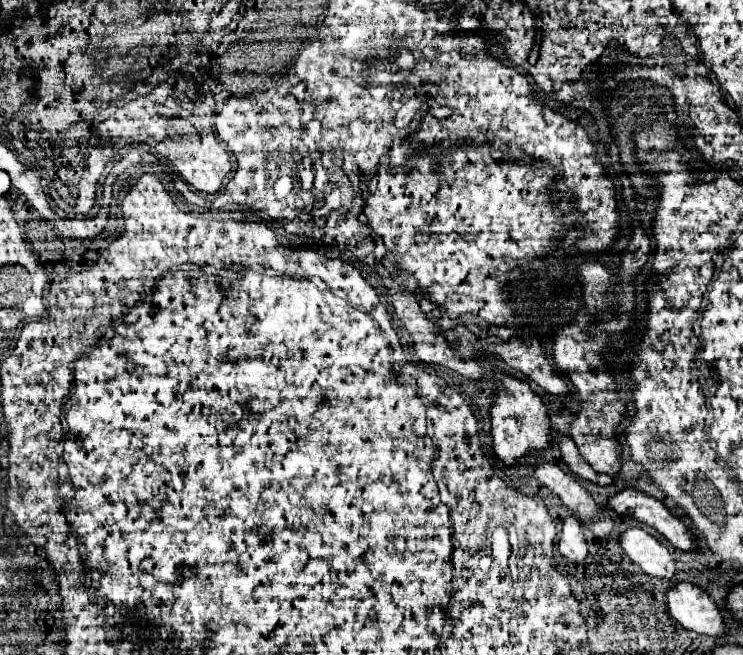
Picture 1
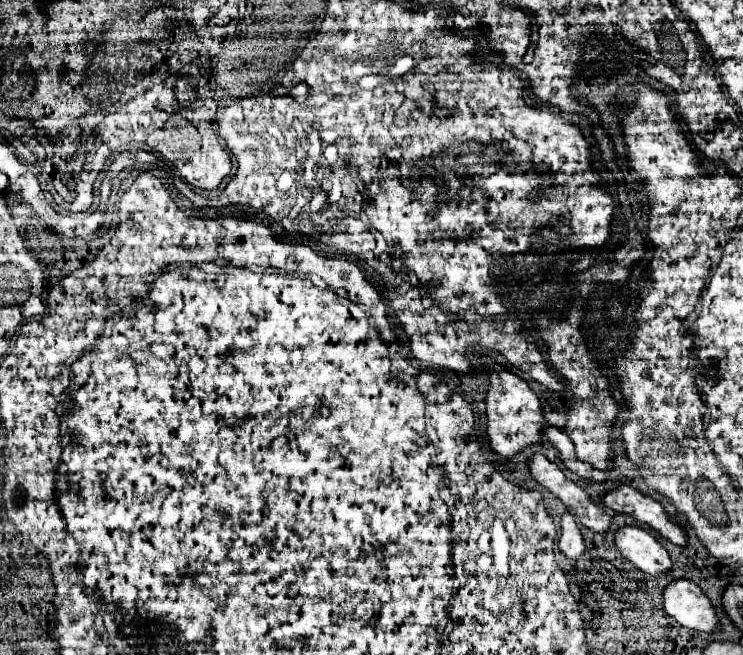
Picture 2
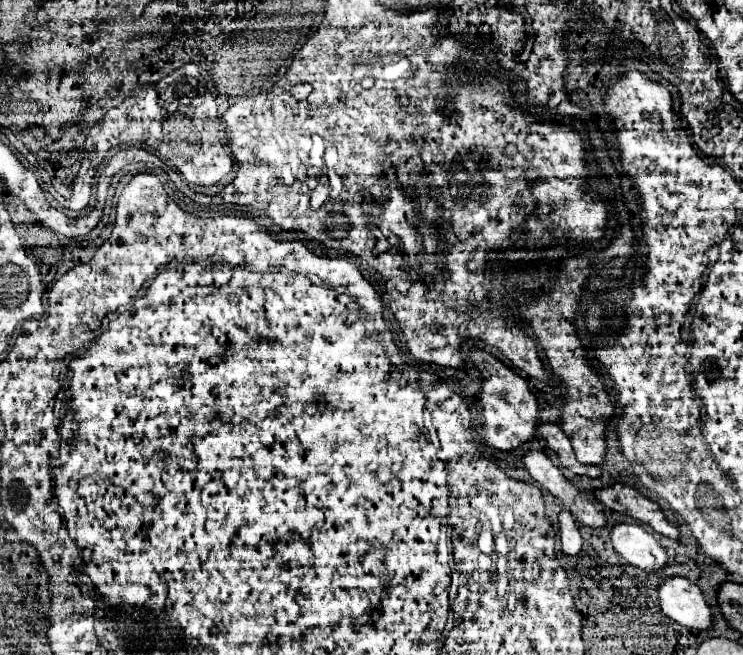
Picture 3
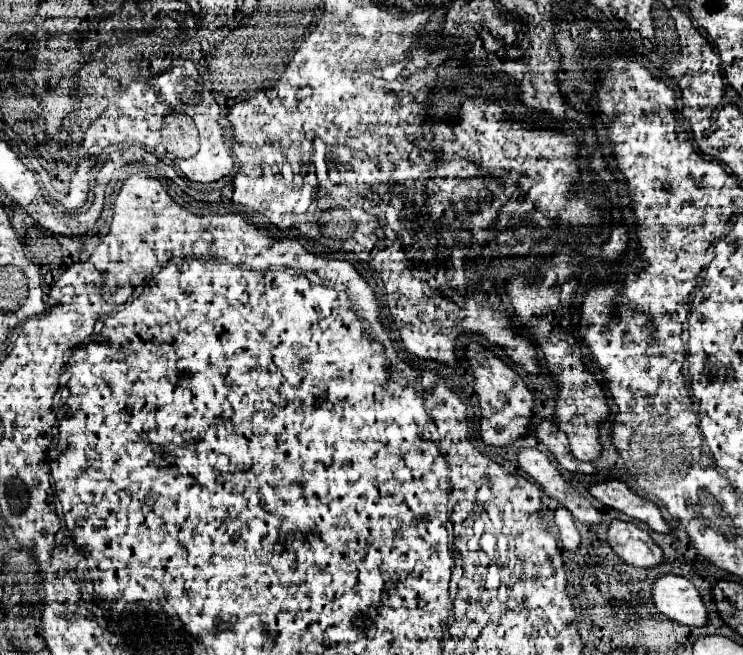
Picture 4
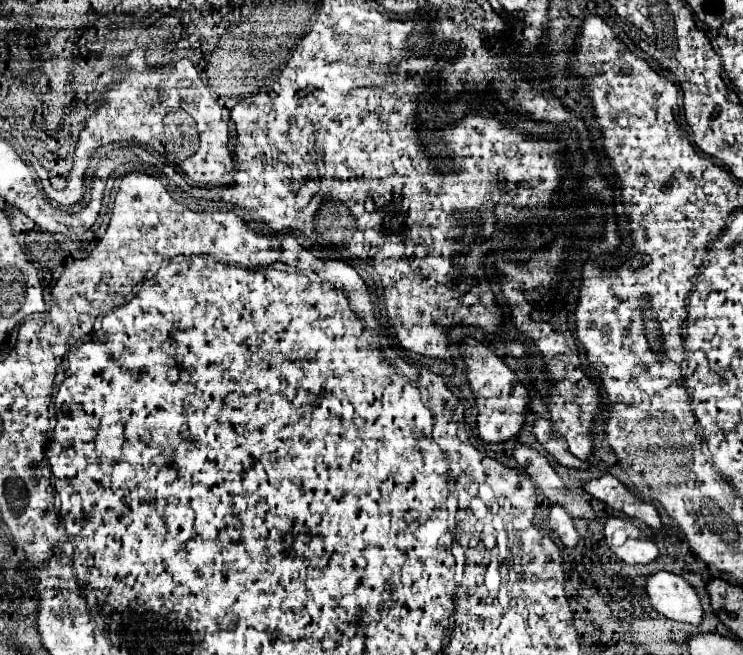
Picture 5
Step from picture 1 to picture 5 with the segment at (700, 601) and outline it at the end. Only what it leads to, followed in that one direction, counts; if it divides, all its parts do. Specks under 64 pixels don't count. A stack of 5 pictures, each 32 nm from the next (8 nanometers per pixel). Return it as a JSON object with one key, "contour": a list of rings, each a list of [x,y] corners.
{"contour":[[[658,570],[644,576],[644,582],[646,582],[644,586],[646,598],[650,600],[656,612],[676,622],[688,624],[702,622],[700,600],[694,588],[680,574]]]}

